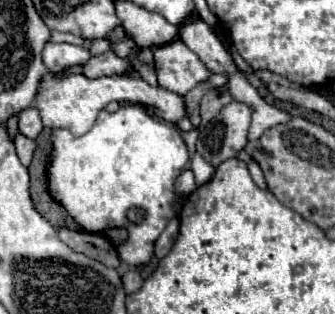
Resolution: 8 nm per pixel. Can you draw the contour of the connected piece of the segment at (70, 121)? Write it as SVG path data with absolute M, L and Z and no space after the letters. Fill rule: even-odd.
M46 71L42 77L42 85L36 93L34 107L38 109L44 127L48 127L48 129L70 129L74 135L82 135L94 125L96 115L110 101L118 101L118 103L128 101L128 103L144 105L156 117L170 121L170 123L178 123L182 117L186 117L184 101L180 95L170 93L162 87L152 87L144 79L140 79L138 75L112 75L112 77L90 79L84 73L62 75L62 73Z

